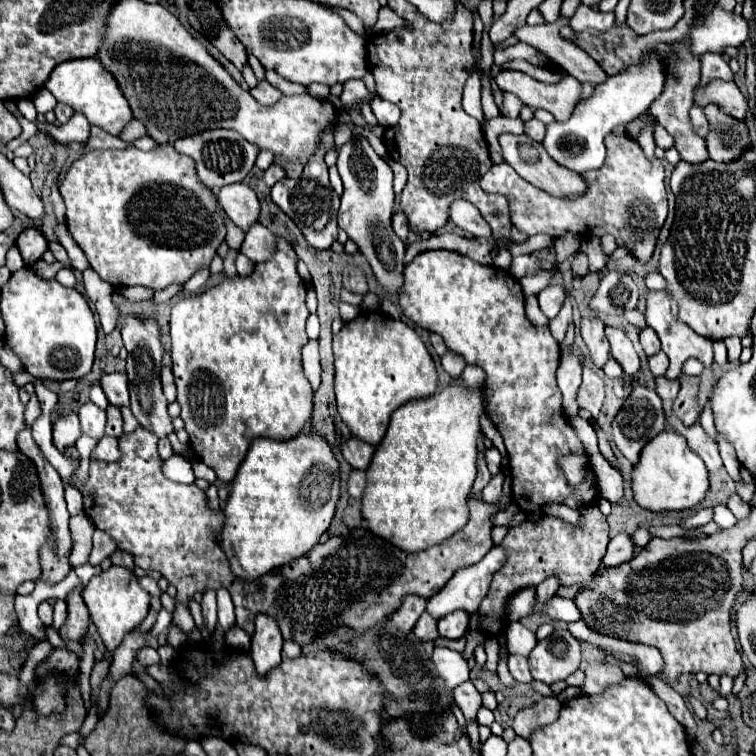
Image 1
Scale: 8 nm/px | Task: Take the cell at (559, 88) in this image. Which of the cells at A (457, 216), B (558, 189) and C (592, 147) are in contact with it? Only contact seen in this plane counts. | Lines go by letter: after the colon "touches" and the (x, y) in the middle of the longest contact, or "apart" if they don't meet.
A: apart
B: apart
C: touches (570, 115)

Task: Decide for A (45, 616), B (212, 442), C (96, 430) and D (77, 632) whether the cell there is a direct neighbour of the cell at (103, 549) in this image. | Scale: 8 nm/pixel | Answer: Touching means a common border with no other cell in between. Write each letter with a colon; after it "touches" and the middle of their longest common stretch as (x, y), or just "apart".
A: apart
B: apart
C: apart
D: apart

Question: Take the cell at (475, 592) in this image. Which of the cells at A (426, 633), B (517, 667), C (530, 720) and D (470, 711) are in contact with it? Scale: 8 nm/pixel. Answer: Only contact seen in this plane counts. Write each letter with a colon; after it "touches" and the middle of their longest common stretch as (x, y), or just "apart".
A: touches (431, 616)
B: apart
C: apart
D: apart

